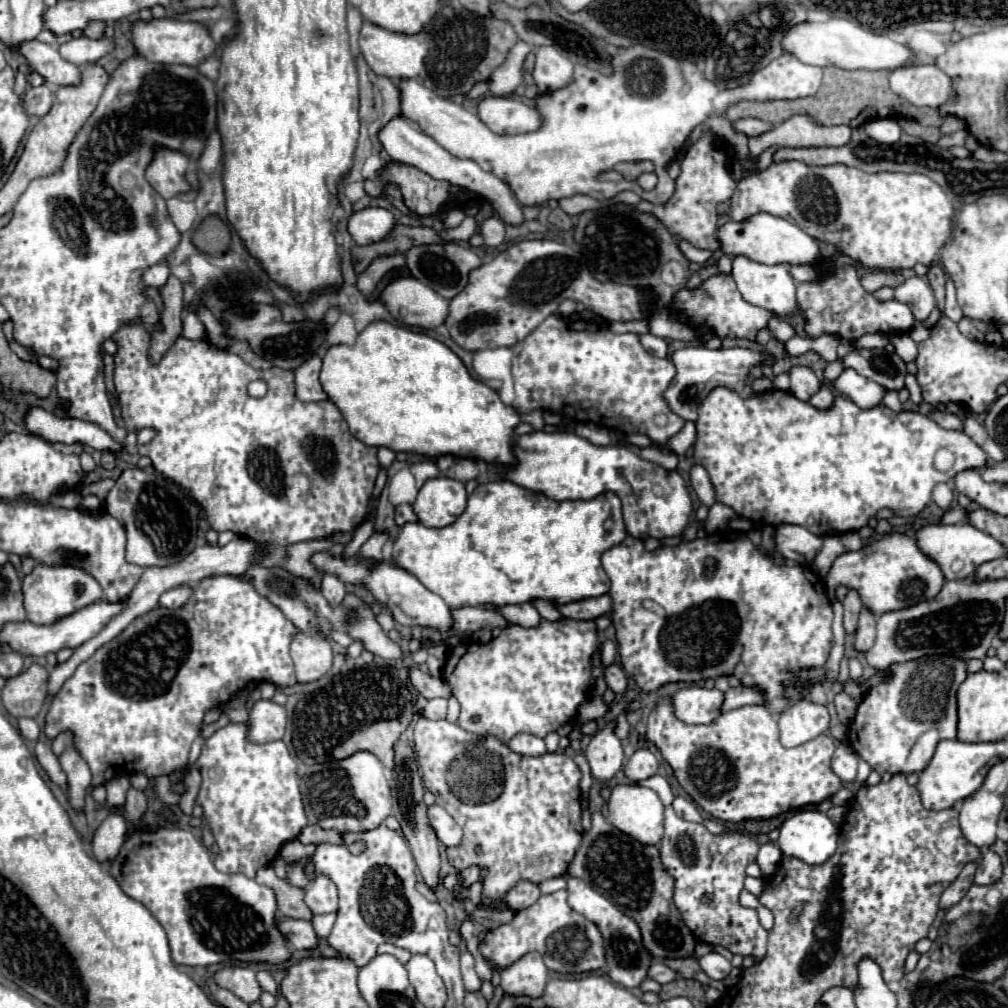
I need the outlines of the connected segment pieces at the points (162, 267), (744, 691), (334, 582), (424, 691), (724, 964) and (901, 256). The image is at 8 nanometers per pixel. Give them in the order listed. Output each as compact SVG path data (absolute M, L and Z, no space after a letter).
M163 261L163 263L157 263L157 265L153 265L153 267L149 267L145 273L143 273L143 283L145 285L149 285L149 287L163 287L163 283L167 281L167 277L169 277L169 267L167 267L167 263Z
M729 687L725 691L725 699L723 699L723 705L721 709L723 711L731 711L731 709L737 709L737 707L743 707L743 705L763 705L763 695L757 691L757 689L751 689L751 687Z
M323 575L321 593L331 605L339 605L343 601L343 597L345 597L345 585L333 575Z
M415 665L409 669L409 679L411 679L411 685L413 685L425 699L433 699L433 697L449 699L449 697L451 697L451 689L447 687L447 683L445 683L441 677L429 677L429 675L425 675L421 669L417 669Z
M715 951L707 953L705 957L701 957L699 963L701 963L701 969L703 969L711 979L725 979L725 977L729 975L729 971L731 971L731 963L729 963L723 955L719 955L719 953L715 953Z
M783 161L739 181L731 197L731 219L743 221L755 213L769 213L795 223L807 235L835 245L865 269L897 271L915 263L933 263L951 235L955 205L923 173L865 173L839 163L811 167L799 161Z

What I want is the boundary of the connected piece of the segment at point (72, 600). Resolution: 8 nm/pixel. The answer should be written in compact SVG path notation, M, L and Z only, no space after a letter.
M37 563L29 575L23 577L23 603L27 619L35 625L47 625L55 619L83 609L103 597L101 585L81 567L73 565L43 565Z

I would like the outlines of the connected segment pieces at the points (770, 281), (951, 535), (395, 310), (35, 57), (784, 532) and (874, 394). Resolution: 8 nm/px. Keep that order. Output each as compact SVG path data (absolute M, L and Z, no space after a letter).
M733 257L733 269L731 269L731 277L741 293L741 297L757 307L769 309L777 315L789 315L793 311L797 311L797 299L795 299L795 281L789 275L789 267L783 263L777 265L763 265L757 261L751 261L747 257Z
M957 523L957 525L925 525L915 533L915 541L917 547L921 549L923 555L927 555L929 559L933 559L943 577L947 581L951 579L967 579L975 573L975 567L979 567L979 563L997 559L1001 555L1007 555L1007 549L993 539L991 535L967 525L967 523Z
M411 277L393 279L381 291L379 299L395 321L423 329L433 329L441 325L447 317L447 307L449 307L447 299L435 295L431 287Z
M27 41L21 45L21 55L49 83L55 83L55 85L79 85L81 83L81 67L65 61L59 55L57 47L53 45L47 45L41 41Z
M779 523L773 525L775 535L773 541L777 545L777 551L785 559L793 561L813 561L813 557L819 553L823 539L819 535L811 535L805 527L791 525L791 523Z
M843 369L843 373L833 381L833 387L859 407L877 407L885 393L883 387L871 383L867 377L861 377L853 369Z

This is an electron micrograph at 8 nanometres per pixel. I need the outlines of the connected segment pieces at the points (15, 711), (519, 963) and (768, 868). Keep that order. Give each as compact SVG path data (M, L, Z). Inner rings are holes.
M33 663L17 677L7 679L1 693L1 701L13 717L35 717L45 705L47 683L47 667Z
M537 951L523 955L501 971L501 987L509 995L541 995L547 979L549 971Z
M765 843L765 845L759 847L757 865L761 867L763 879L769 879L777 871L781 857L783 857L783 853L781 853L781 849L775 843Z

